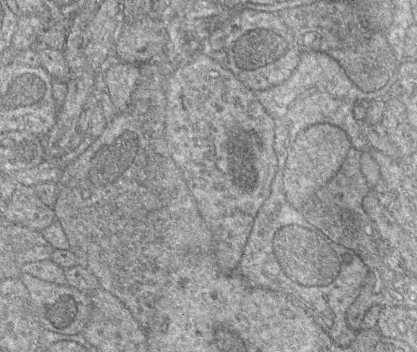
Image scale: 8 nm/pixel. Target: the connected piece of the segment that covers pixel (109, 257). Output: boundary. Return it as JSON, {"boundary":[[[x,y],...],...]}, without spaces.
{"boundary":[[[149,61],[140,64],[140,76],[136,87],[132,93],[128,107],[118,112],[109,122],[99,137],[93,140],[92,144],[76,159],[65,164],[63,175],[58,181],[58,196],[56,203],[52,207],[55,212],[56,220],[60,222],[64,233],[68,239],[70,250],[75,254],[77,263],[88,272],[93,274],[99,282],[100,288],[110,292],[118,298],[131,312],[131,315],[144,330],[152,325],[156,305],[160,299],[163,289],[167,285],[172,273],[182,264],[183,257],[187,253],[212,253],[213,237],[212,233],[198,211],[195,200],[193,199],[186,182],[173,161],[165,139],[165,75],[158,61]]]}

